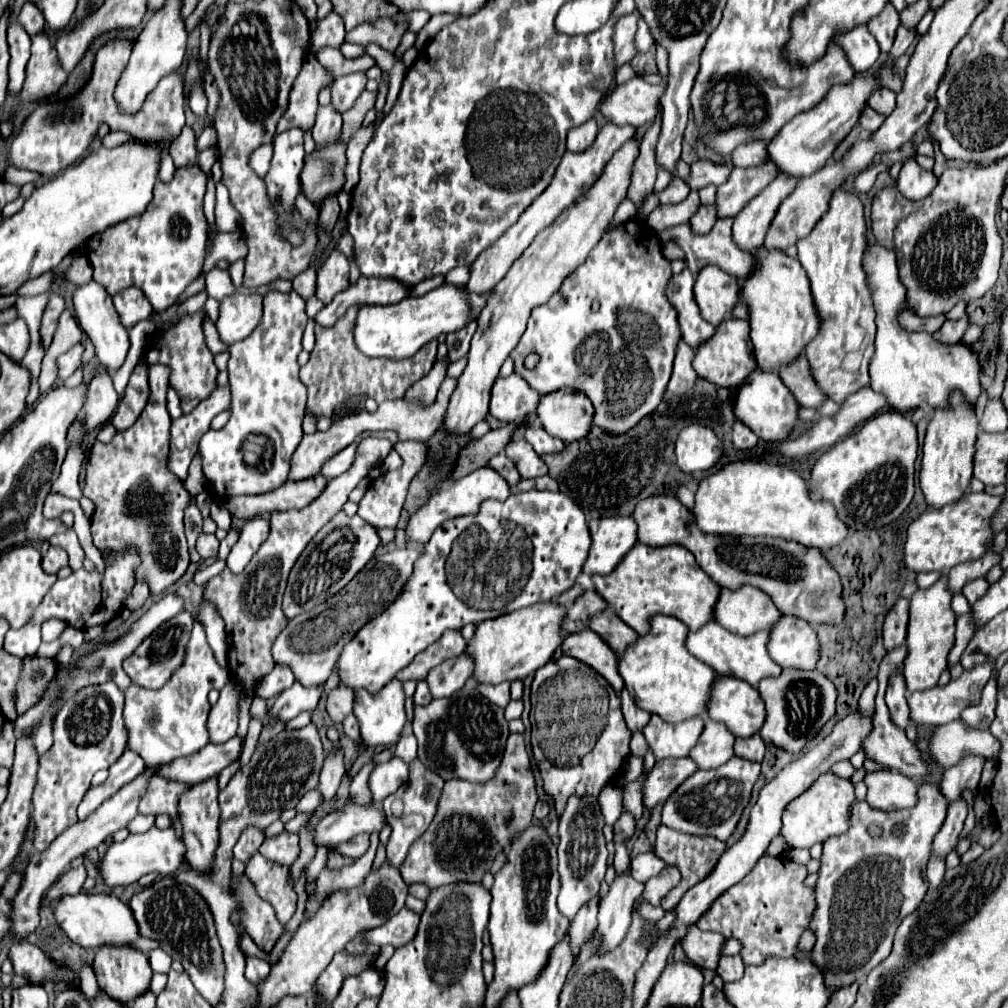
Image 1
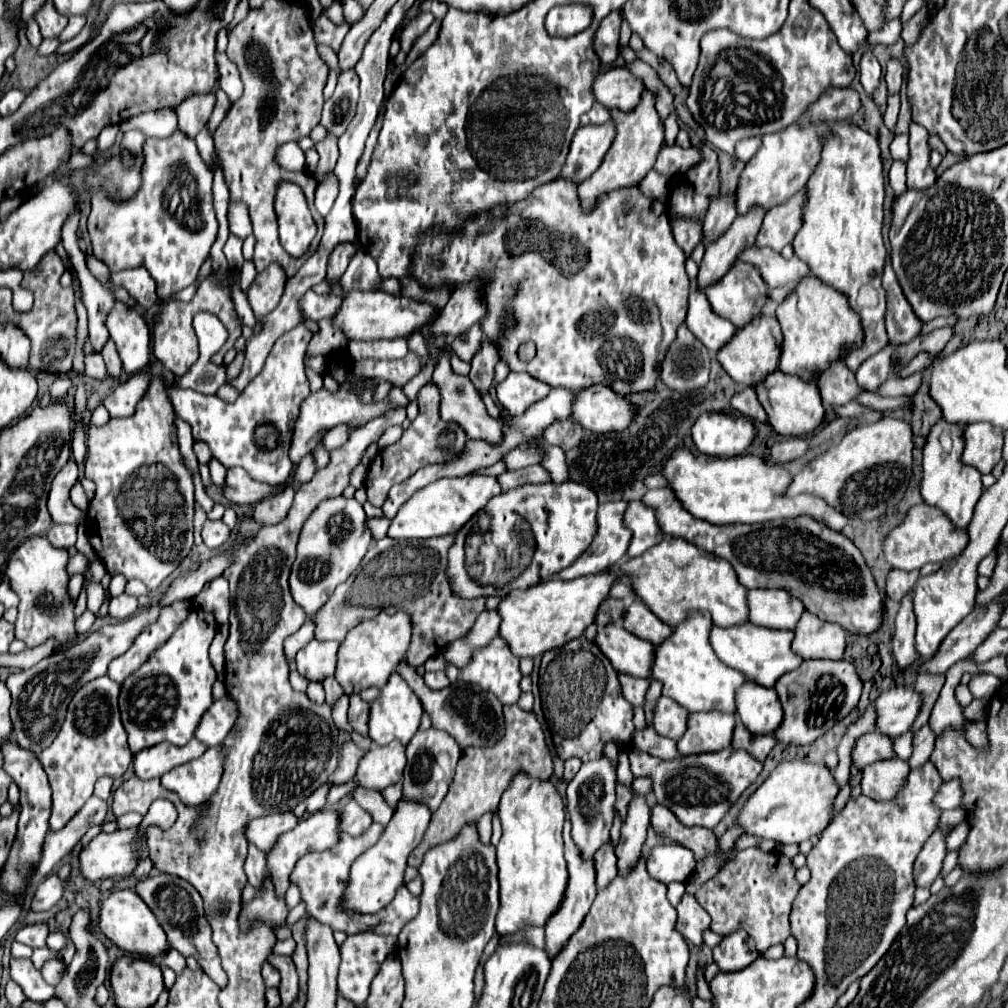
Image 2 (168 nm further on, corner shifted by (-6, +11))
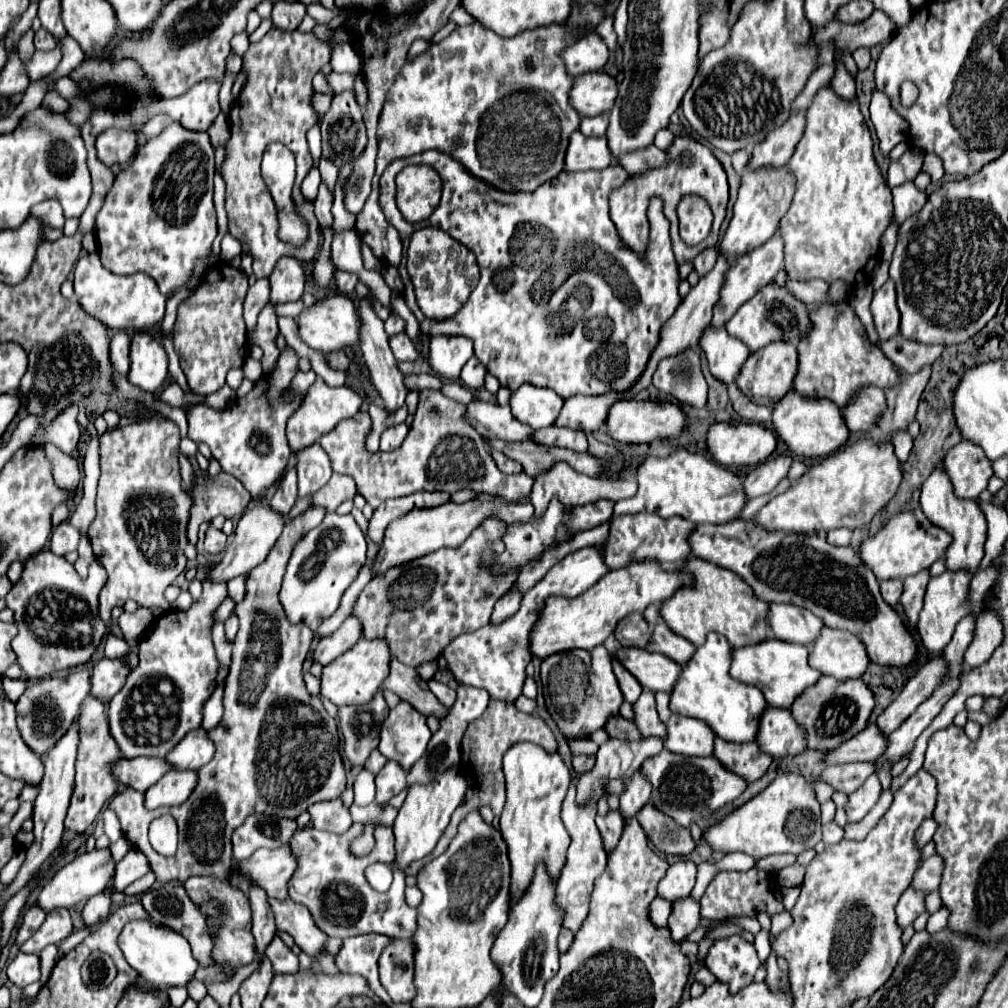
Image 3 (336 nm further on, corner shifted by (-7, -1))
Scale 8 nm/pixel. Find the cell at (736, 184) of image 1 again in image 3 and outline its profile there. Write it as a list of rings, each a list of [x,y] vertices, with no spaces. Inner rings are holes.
[[[707,247],[703,253],[699,253],[699,255],[693,259],[695,271],[697,271],[699,275],[705,275],[707,271],[713,269],[717,257],[719,257],[719,247]]]

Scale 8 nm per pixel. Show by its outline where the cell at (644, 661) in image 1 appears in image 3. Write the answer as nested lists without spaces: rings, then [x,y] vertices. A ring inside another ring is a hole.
[[[709,633],[705,643],[695,649],[693,657],[681,667],[681,675],[671,691],[669,709],[679,715],[707,721],[715,729],[717,737],[727,741],[753,741],[757,733],[759,715],[767,707],[767,701],[753,685],[739,683],[729,675],[731,645],[719,633]]]

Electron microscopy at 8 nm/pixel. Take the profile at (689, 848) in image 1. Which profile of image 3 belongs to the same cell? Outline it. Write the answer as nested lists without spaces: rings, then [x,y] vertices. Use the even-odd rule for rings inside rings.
[[[645,805],[639,813],[639,823],[647,833],[647,839],[665,855],[689,855],[695,849],[691,833],[681,825],[675,825],[671,817],[655,811],[653,805]]]

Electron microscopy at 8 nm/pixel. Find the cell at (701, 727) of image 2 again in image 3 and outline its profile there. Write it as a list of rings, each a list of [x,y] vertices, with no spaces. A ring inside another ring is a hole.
[[[655,693],[655,701],[657,701],[659,717],[667,725],[665,747],[671,753],[679,753],[679,755],[687,755],[687,757],[713,755],[715,733],[711,727],[707,727],[707,723],[693,719],[693,717],[683,717],[683,715],[671,713],[667,709],[669,693]]]

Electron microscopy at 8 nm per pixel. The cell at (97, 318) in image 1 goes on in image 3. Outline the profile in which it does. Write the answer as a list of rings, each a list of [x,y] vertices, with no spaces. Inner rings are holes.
[[[135,333],[131,337],[131,371],[129,381],[145,391],[157,391],[167,377],[167,353],[161,343],[149,333]]]

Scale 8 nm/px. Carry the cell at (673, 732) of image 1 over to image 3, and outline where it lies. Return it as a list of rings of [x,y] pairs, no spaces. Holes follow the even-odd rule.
[[[643,691],[641,697],[633,705],[635,711],[635,725],[645,737],[667,737],[667,725],[659,719],[655,709],[655,697],[651,691]]]

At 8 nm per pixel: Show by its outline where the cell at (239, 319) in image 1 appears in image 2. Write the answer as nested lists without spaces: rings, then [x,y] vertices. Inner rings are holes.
[[[268,265],[268,269],[258,273],[248,291],[250,307],[258,319],[262,319],[266,313],[274,309],[274,305],[278,305],[286,281],[286,273],[282,273],[280,265]]]

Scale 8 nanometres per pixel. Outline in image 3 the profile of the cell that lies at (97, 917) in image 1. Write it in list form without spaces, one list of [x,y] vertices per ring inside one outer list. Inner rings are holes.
[[[135,919],[129,921],[121,935],[119,935],[119,949],[125,955],[125,961],[153,987],[157,989],[167,989],[171,985],[187,985],[195,971],[197,971],[197,961],[191,955],[191,947],[187,943],[185,937],[181,937],[179,933],[153,925],[147,919]]]

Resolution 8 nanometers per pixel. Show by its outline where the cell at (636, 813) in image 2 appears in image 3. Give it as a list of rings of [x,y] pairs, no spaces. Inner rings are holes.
[[[639,771],[633,773],[631,777],[627,777],[627,781],[623,781],[623,783],[625,783],[627,789],[621,795],[619,811],[621,811],[621,817],[625,821],[629,821],[629,819],[637,817],[637,813],[647,805],[649,793],[651,793],[651,785],[647,785],[645,777]]]

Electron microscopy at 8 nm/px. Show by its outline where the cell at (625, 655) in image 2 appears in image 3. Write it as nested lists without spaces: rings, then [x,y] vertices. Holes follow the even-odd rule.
[[[621,647],[615,651],[617,661],[649,691],[671,691],[675,677],[679,677],[681,665],[675,665],[663,653],[649,653],[641,647]]]

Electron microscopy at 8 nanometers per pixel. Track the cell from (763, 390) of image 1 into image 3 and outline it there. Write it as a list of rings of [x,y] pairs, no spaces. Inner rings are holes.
[[[789,391],[773,407],[773,427],[777,435],[787,443],[787,447],[801,457],[825,457],[837,451],[849,437],[849,429],[843,425],[841,411],[835,403],[827,399],[803,397],[795,391]]]

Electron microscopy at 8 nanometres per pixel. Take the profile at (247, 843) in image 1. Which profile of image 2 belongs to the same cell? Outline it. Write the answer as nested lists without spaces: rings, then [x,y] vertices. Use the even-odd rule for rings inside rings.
[[[248,845],[248,857],[246,857],[244,871],[246,871],[248,883],[256,889],[262,889],[266,881],[266,853],[256,849],[254,845]]]

